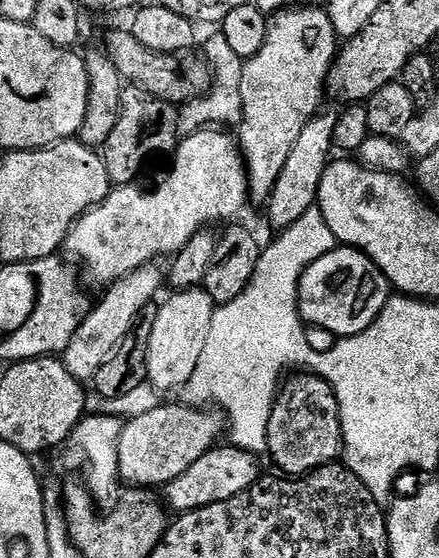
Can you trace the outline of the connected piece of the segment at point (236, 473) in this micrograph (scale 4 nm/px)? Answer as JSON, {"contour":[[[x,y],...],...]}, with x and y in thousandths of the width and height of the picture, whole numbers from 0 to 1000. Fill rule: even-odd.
{"contour":[[[497,796],[474,806],[417,853],[399,853],[399,860],[374,873],[371,892],[387,916],[405,923],[428,914],[451,914],[472,903],[499,903],[499,896],[526,896],[526,889],[544,889],[563,875],[583,871],[599,844],[585,837],[588,823],[563,808],[528,796]]]}

